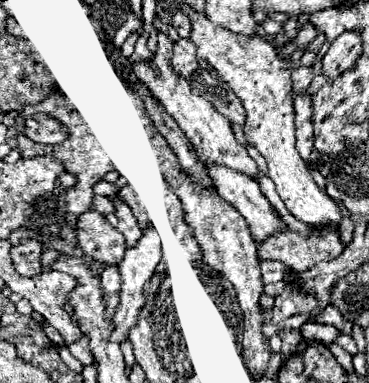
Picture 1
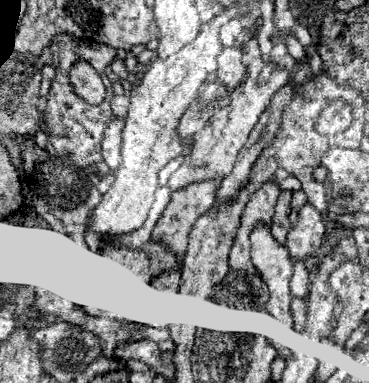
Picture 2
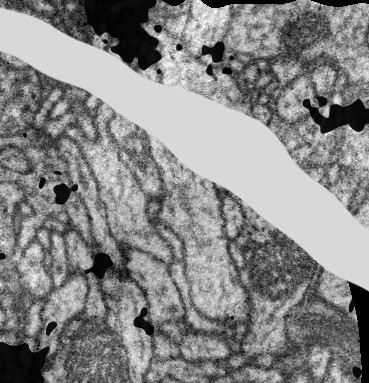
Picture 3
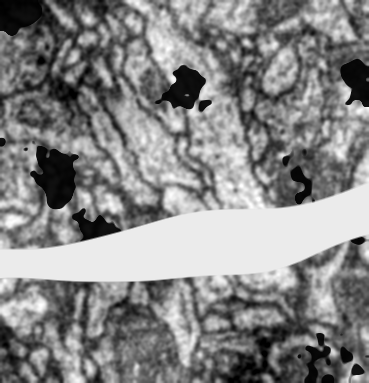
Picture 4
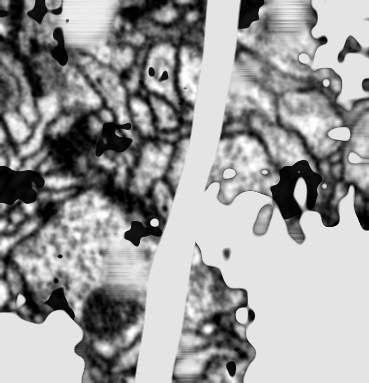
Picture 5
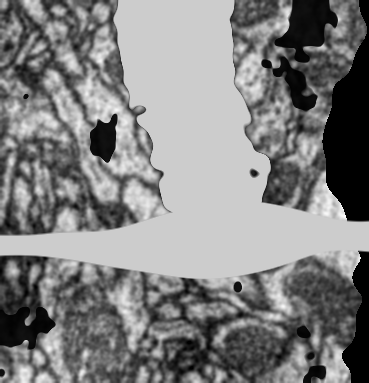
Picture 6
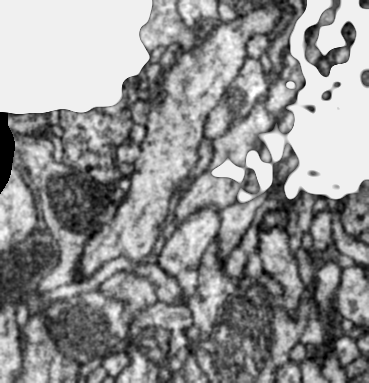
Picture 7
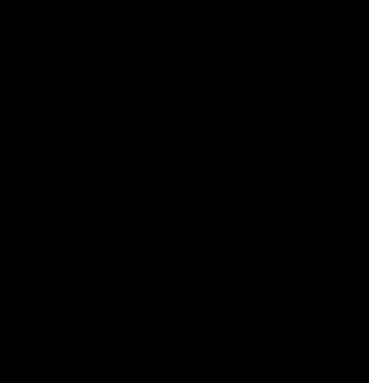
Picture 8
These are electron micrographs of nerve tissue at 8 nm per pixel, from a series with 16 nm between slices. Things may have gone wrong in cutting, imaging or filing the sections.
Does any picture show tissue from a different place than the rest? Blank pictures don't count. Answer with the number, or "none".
5

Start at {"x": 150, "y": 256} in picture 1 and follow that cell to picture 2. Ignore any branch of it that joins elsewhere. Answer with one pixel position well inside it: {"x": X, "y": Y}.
{"x": 271, "y": 260}

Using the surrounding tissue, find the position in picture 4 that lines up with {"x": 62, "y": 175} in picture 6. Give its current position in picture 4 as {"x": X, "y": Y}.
{"x": 103, "y": 194}

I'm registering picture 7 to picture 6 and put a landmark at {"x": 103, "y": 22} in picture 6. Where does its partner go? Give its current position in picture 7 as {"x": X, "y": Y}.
{"x": 252, "y": 56}

